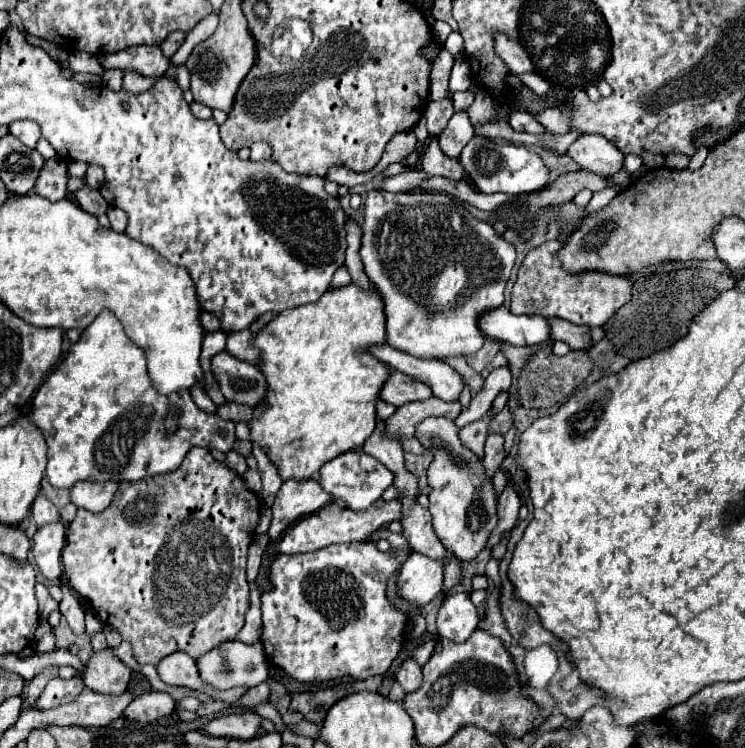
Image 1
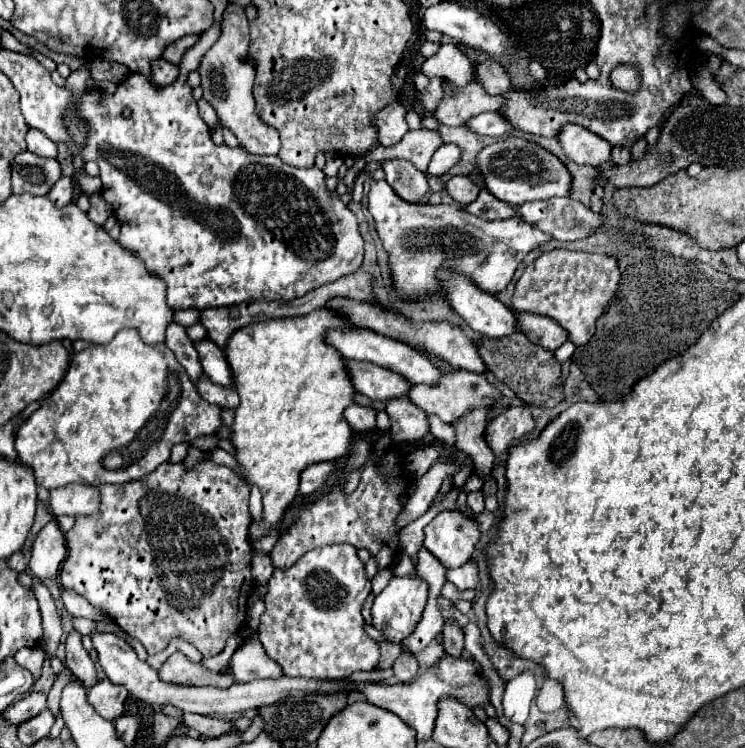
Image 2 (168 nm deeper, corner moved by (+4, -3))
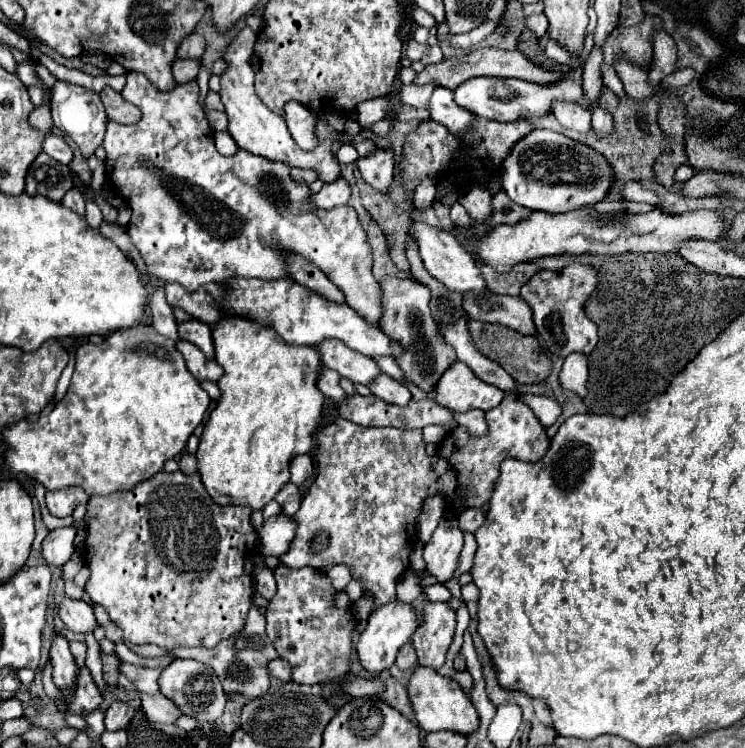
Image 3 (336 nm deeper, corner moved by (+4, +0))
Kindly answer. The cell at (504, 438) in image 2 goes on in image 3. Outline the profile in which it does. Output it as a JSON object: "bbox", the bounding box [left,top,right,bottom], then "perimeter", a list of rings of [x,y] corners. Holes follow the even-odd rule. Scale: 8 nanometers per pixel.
{"bbox":[279,395,549,607],"perimeter":[[[505,395],[501,405],[487,411],[489,429],[479,439],[469,439],[465,427],[445,437],[443,449],[437,449],[431,457],[421,439],[421,429],[407,431],[395,427],[363,427],[355,425],[347,419],[337,419],[333,425],[321,427],[317,431],[317,477],[309,487],[309,493],[301,501],[299,511],[293,515],[297,523],[295,537],[289,545],[289,551],[279,557],[279,561],[287,567],[315,567],[327,571],[331,565],[347,563],[353,567],[353,577],[363,579],[363,589],[375,595],[375,607],[395,597],[395,587],[401,573],[409,567],[409,555],[415,545],[415,521],[423,501],[429,495],[441,493],[447,497],[449,505],[455,499],[467,499],[469,507],[481,507],[489,501],[493,487],[499,479],[499,465],[505,457],[519,457],[521,461],[537,461],[547,451],[549,439],[537,415],[529,405],[519,401],[515,395]],[[319,531],[327,531],[329,539],[321,551],[313,549],[315,535]]]}

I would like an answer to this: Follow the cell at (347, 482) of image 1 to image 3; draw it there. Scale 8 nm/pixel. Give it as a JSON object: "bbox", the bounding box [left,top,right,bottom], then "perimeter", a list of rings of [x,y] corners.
{"bbox":[291,455,313,485],"perimeter":[[[299,455],[291,461],[291,483],[303,485],[307,479],[313,477],[313,457],[311,455]]]}

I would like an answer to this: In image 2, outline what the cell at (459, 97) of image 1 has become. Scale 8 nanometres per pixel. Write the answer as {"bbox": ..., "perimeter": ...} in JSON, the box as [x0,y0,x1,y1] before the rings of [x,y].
{"bbox":[344,130,441,189],"perimeter":[[[409,130],[395,146],[375,146],[375,150],[365,152],[361,156],[353,156],[353,166],[347,171],[344,182],[348,189],[353,188],[354,180],[359,171],[372,161],[387,160],[387,158],[403,158],[413,162],[421,172],[427,174],[429,160],[433,152],[441,146],[441,136],[437,130]]]}

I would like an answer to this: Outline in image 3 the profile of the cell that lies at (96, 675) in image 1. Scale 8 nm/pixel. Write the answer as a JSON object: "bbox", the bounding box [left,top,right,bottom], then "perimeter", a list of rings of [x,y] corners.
{"bbox":[105,699,133,731],"perimeter":[[[115,699],[109,709],[105,711],[105,727],[109,731],[115,731],[115,729],[125,729],[129,725],[133,717],[133,707],[121,699]]]}

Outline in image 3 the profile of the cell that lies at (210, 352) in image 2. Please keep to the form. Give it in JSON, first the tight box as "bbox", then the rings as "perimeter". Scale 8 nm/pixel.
{"bbox":[179,321,215,361],"perimeter":[[[187,321],[187,323],[181,323],[179,325],[179,337],[197,345],[205,357],[209,361],[215,359],[215,351],[213,351],[213,339],[211,339],[211,327],[209,325],[203,325],[201,321]]]}

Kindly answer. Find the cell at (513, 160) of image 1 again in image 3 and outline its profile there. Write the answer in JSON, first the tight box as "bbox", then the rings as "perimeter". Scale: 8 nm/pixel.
{"bbox":[499,129,611,213],"perimeter":[[[535,129],[519,139],[499,169],[501,185],[511,201],[531,211],[565,213],[581,205],[593,205],[601,201],[609,191],[611,167],[593,149],[567,139],[561,133]]]}

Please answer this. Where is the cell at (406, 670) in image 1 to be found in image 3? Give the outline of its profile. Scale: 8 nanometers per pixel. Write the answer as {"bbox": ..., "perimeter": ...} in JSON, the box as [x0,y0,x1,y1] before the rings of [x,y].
{"bbox":[395,643,417,671],"perimeter":[[[411,643],[403,645],[403,649],[399,651],[397,655],[397,661],[395,665],[401,669],[401,671],[407,671],[407,669],[413,669],[417,665],[417,653],[415,653],[415,647]]]}

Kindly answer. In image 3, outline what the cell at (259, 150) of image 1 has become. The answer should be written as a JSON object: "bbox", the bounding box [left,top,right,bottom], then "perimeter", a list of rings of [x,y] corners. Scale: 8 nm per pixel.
{"bbox":[219,27,341,183],"perimeter":[[[245,27],[245,29],[241,29],[237,33],[237,37],[227,45],[227,49],[223,53],[223,61],[227,63],[227,69],[221,73],[219,95],[221,95],[221,103],[225,105],[225,113],[229,117],[227,131],[231,133],[235,143],[241,149],[249,151],[249,153],[255,153],[255,155],[261,155],[261,157],[267,157],[267,159],[273,159],[273,161],[283,161],[289,167],[315,169],[319,173],[319,179],[323,179],[325,183],[335,181],[339,177],[339,173],[341,173],[339,163],[337,163],[337,159],[331,153],[331,147],[337,143],[337,137],[335,137],[337,131],[326,121],[318,119],[316,128],[318,130],[317,134],[320,134],[320,143],[313,151],[303,151],[293,141],[293,137],[291,137],[291,133],[289,133],[289,129],[285,125],[285,119],[275,115],[273,111],[269,111],[263,103],[259,103],[259,97],[255,95],[255,89],[253,89],[255,71],[253,71],[253,67],[249,63],[249,59],[253,57],[255,37],[257,37],[257,33],[253,29],[249,29],[249,27]]]}

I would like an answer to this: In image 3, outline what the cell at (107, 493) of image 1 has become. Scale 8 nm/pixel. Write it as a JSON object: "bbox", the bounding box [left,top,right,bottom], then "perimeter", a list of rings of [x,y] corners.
{"bbox":[45,487,89,517],"perimeter":[[[65,487],[65,489],[57,489],[57,491],[47,491],[47,495],[45,495],[47,509],[55,517],[69,517],[77,505],[87,503],[87,501],[89,501],[89,495],[79,487]]]}

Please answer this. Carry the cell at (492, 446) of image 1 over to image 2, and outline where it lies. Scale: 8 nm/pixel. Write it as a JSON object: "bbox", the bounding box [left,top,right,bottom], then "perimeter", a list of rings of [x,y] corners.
{"bbox":[467,492,485,514],"perimeter":[[[471,492],[467,496],[467,504],[473,510],[473,514],[481,514],[485,510],[485,506],[483,506],[483,492]]]}

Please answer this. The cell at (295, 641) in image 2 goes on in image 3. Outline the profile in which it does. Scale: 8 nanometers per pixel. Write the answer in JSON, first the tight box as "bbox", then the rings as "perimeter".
{"bbox":[267,565,355,685],"perimeter":[[[279,565],[275,569],[275,581],[277,581],[277,593],[267,607],[267,637],[271,639],[279,657],[291,665],[293,681],[313,685],[325,679],[339,679],[351,673],[351,653],[353,653],[351,633],[355,629],[355,619],[351,611],[335,607],[337,591],[331,579],[327,577],[327,573],[313,567],[291,569],[291,567]]]}

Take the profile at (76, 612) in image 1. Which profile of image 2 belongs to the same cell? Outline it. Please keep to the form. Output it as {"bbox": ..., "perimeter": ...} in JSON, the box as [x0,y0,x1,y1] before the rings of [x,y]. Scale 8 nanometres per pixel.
{"bbox":[65,632,97,688],"perimeter":[[[79,632],[69,634],[65,648],[67,648],[65,666],[81,680],[81,684],[85,688],[91,688],[91,684],[97,682],[97,670],[95,670],[93,660],[89,658],[87,650],[81,646],[81,634]]]}

